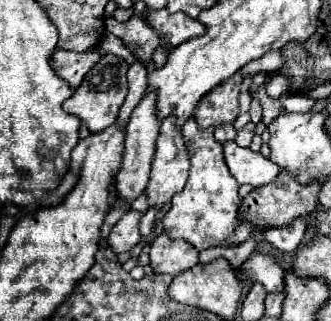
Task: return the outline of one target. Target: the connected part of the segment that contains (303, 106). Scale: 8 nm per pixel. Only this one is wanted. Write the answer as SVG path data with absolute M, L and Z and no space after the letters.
M288 91L278 101L282 103L282 107L286 111L294 111L294 113L304 113L314 105L314 99L308 99L308 97L302 97L302 95L294 95L294 93L288 93Z

